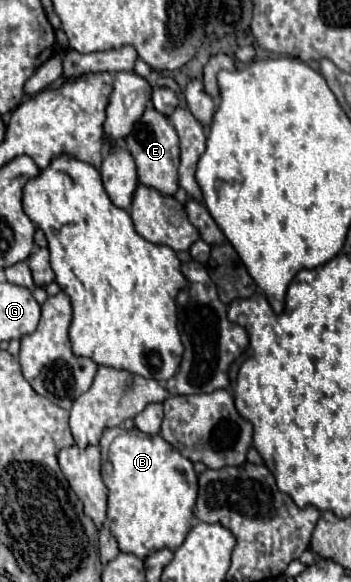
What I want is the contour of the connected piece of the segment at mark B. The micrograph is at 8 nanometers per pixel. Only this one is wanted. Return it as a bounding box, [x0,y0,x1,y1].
[100,426,198,558]

